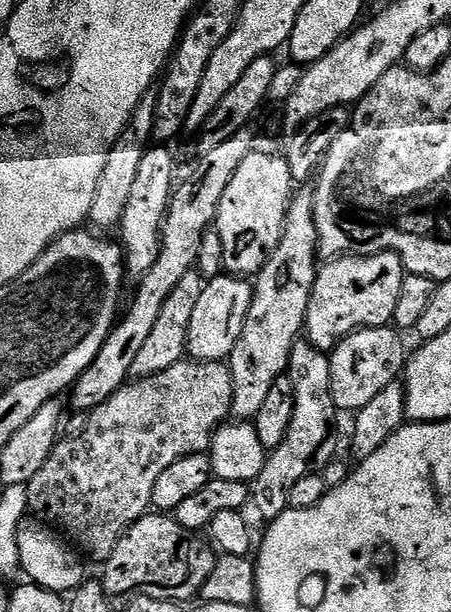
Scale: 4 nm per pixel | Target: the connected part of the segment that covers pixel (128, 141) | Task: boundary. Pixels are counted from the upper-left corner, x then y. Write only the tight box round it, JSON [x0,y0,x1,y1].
[88,91,157,231]

